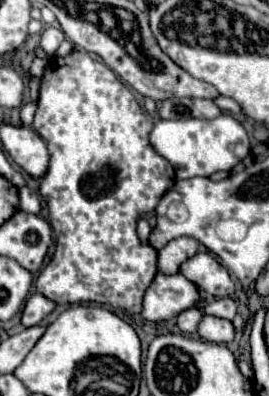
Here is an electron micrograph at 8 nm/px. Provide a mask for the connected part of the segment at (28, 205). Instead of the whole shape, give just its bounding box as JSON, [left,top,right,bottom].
[20,187,40,213]

